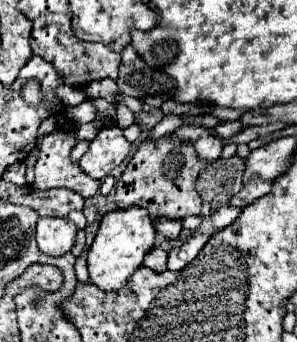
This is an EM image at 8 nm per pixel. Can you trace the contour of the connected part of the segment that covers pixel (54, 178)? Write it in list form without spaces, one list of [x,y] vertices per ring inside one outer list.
[[[55,128],[53,132],[45,134],[41,140],[39,140],[39,156],[37,156],[37,162],[35,162],[35,188],[69,188],[85,198],[91,198],[99,186],[101,186],[101,180],[91,180],[81,168],[77,162],[71,160],[71,150],[75,148],[77,144],[77,136],[73,132],[61,132],[59,128]]]

